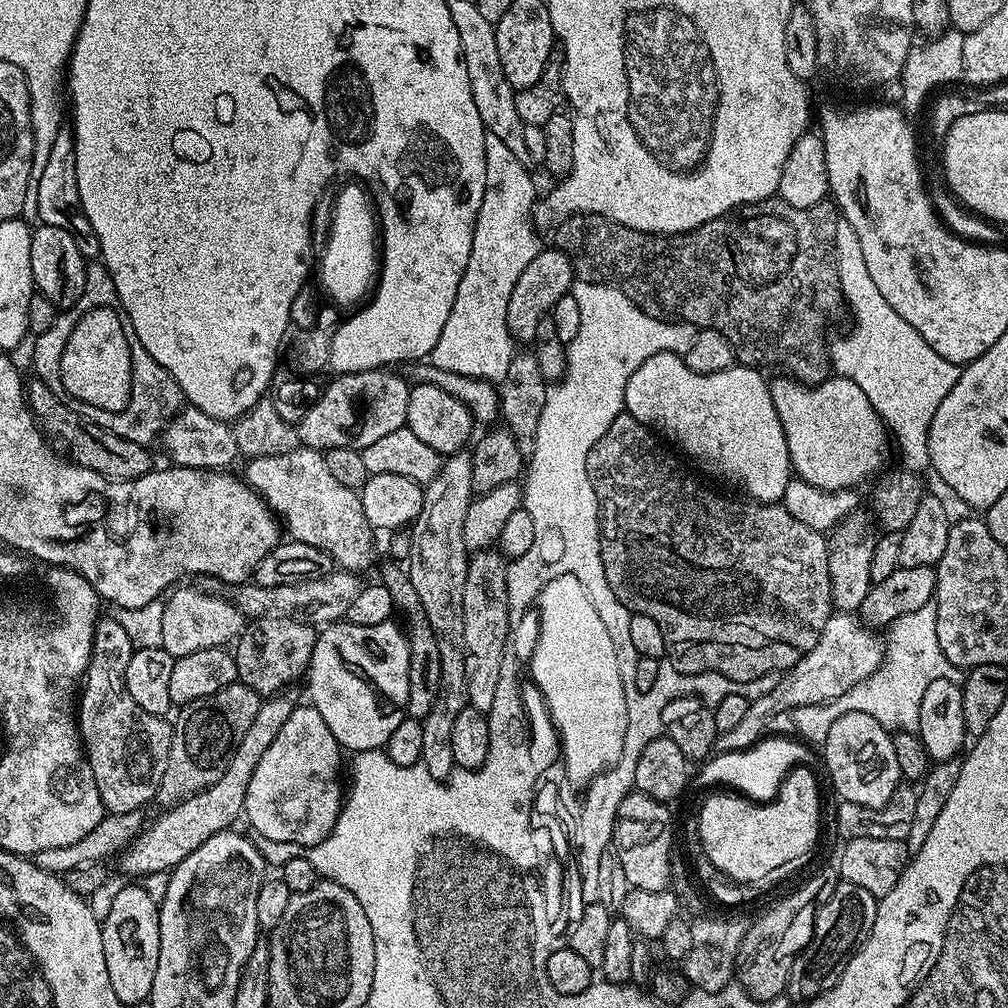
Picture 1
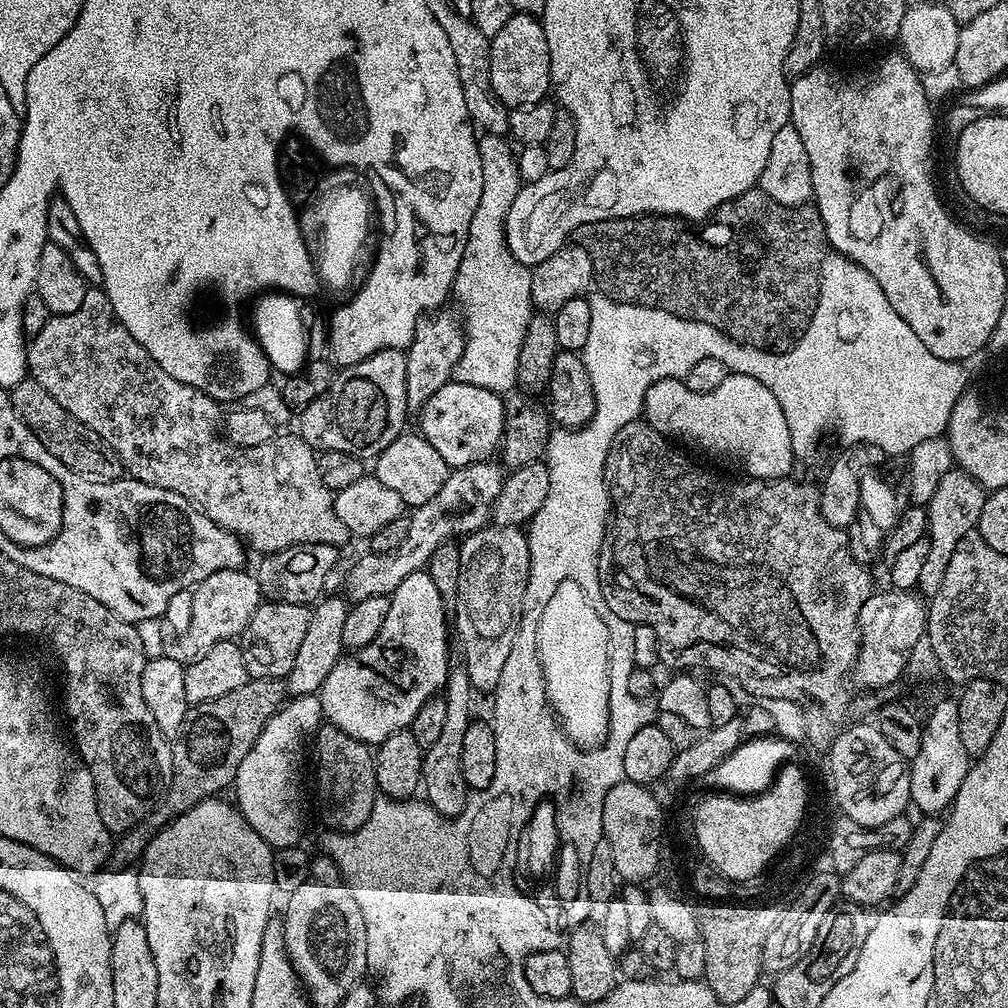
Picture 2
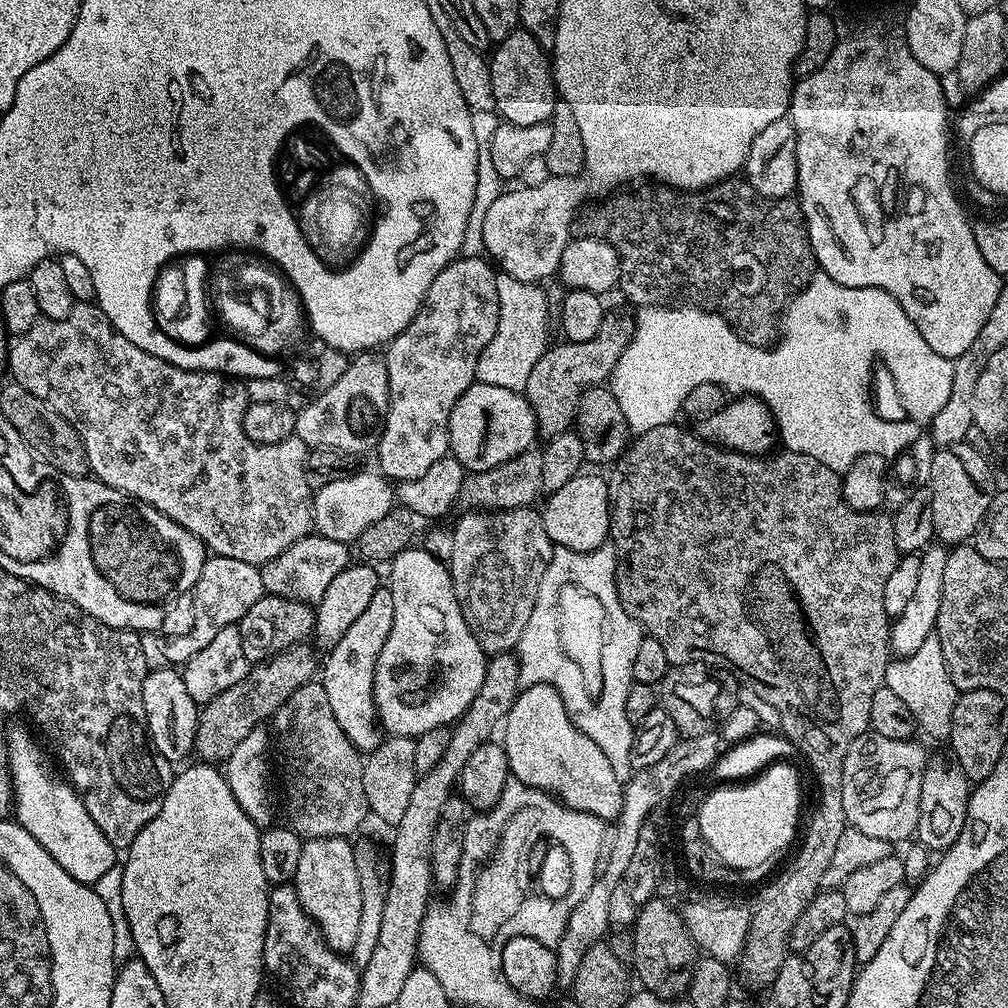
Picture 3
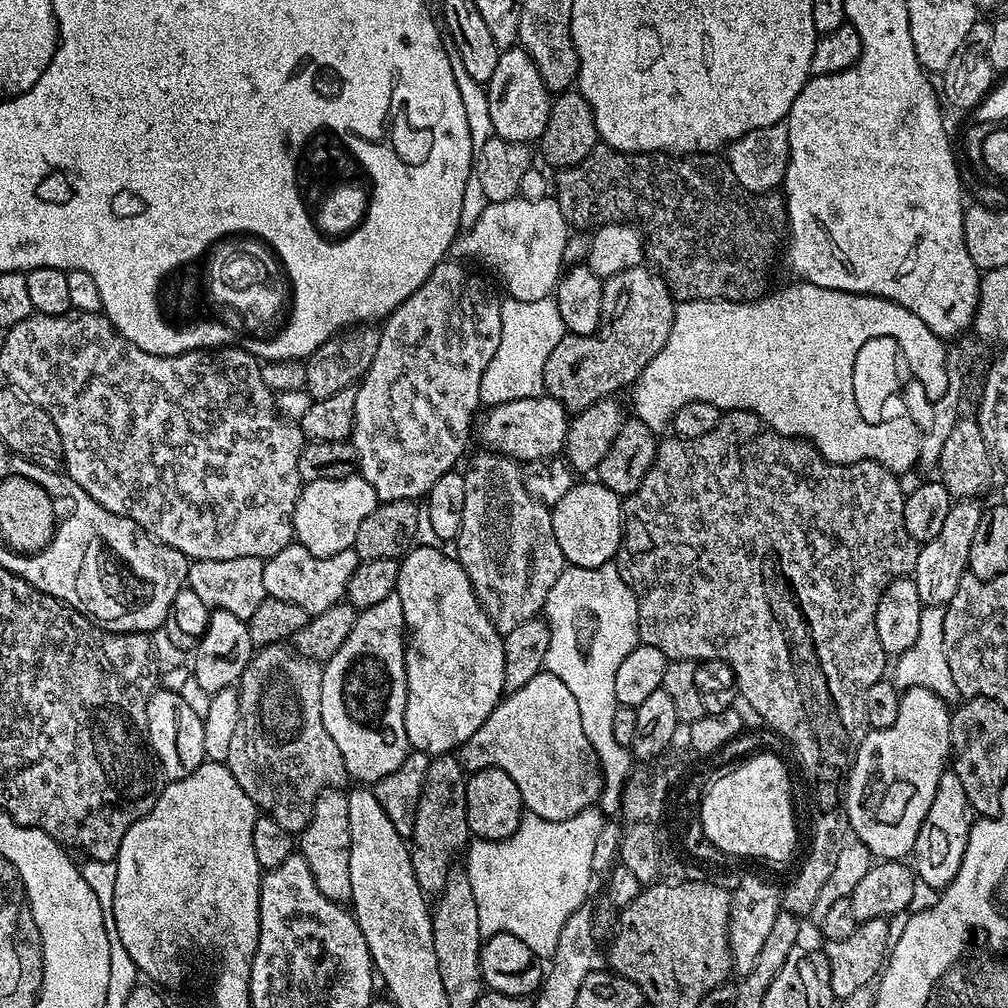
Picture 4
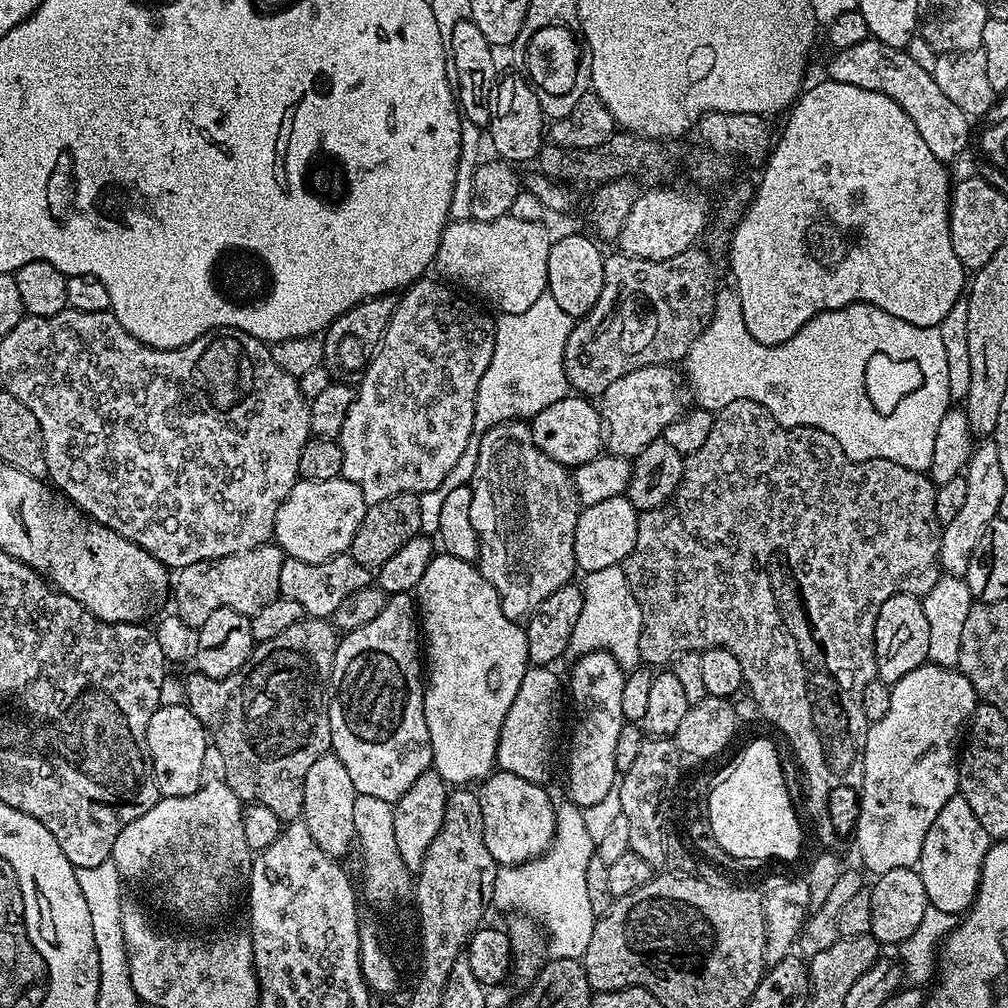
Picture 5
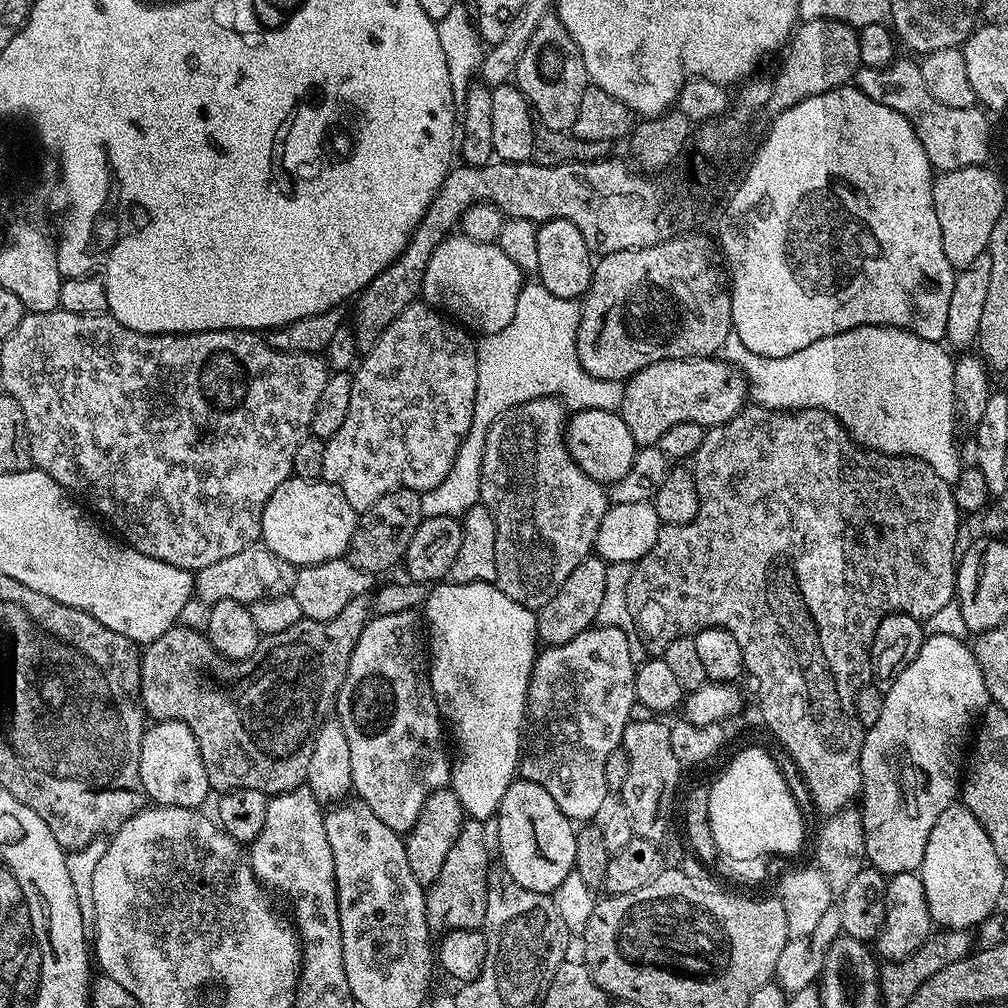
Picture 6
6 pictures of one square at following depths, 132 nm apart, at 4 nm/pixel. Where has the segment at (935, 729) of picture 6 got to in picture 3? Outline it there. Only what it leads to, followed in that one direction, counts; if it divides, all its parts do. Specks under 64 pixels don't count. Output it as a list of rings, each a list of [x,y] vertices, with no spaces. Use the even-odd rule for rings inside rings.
[[[862,734],[850,742],[842,770],[842,806],[846,806],[851,827],[870,834],[870,838],[893,842],[915,833],[920,817],[922,774],[930,759],[930,752],[916,743],[915,739],[895,740],[875,734]]]

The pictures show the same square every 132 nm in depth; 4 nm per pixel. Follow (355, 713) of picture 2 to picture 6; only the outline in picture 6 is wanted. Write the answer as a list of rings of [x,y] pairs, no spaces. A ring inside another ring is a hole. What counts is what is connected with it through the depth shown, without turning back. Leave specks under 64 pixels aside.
[[[440,582],[427,593],[422,605],[422,616],[426,621],[426,644],[430,649],[430,675],[432,678],[432,693],[436,696],[436,705],[446,725],[447,731],[456,739],[454,744],[454,759],[452,760],[452,779],[450,787],[454,794],[458,794],[458,802],[462,802],[465,813],[471,819],[488,822],[496,815],[496,807],[502,802],[502,794],[506,794],[506,786],[517,779],[520,758],[522,755],[522,740],[520,731],[526,728],[526,709],[528,707],[528,683],[532,677],[532,667],[538,655],[538,637],[536,634],[536,612],[533,609],[514,602],[514,598],[507,596],[495,583],[466,582],[454,584]]]

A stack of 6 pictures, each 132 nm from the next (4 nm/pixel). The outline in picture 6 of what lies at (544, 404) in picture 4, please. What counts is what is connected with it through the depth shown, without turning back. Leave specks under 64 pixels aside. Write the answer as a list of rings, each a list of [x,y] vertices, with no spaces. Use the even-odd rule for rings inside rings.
[[[606,410],[572,412],[566,420],[564,445],[583,472],[605,486],[612,485],[618,478],[622,478],[622,474],[626,474],[626,470],[630,470],[638,451],[638,446],[620,413]]]

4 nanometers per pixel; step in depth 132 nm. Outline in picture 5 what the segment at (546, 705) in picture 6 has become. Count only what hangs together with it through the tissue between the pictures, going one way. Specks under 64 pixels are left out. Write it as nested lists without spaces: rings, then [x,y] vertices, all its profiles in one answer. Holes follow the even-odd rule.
[[[606,650],[587,652],[575,661],[568,676],[568,692],[576,711],[576,729],[572,732],[572,749],[568,752],[567,799],[583,810],[596,802],[605,802],[618,784],[614,746],[626,722],[622,714],[622,690],[625,669]]]

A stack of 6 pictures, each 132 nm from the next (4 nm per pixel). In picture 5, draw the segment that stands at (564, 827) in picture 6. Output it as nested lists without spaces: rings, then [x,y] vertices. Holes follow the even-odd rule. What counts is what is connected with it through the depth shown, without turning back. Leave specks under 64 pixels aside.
[[[493,771],[478,788],[482,810],[482,830],[486,838],[486,850],[497,865],[511,866],[534,860],[548,851],[556,838],[556,809],[543,783],[527,781],[516,774]]]

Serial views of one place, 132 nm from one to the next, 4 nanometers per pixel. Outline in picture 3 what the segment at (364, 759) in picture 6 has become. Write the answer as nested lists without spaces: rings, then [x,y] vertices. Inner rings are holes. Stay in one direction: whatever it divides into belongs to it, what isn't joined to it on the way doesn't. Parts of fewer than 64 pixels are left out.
[[[381,586],[366,605],[366,611],[342,634],[342,642],[330,649],[328,661],[322,664],[322,683],[326,698],[330,698],[330,710],[334,710],[338,726],[342,726],[342,734],[346,734],[362,754],[375,751],[382,739],[374,702],[374,670],[378,666],[378,654],[382,654],[382,646],[386,646],[390,626],[394,626],[394,594],[391,587]]]

